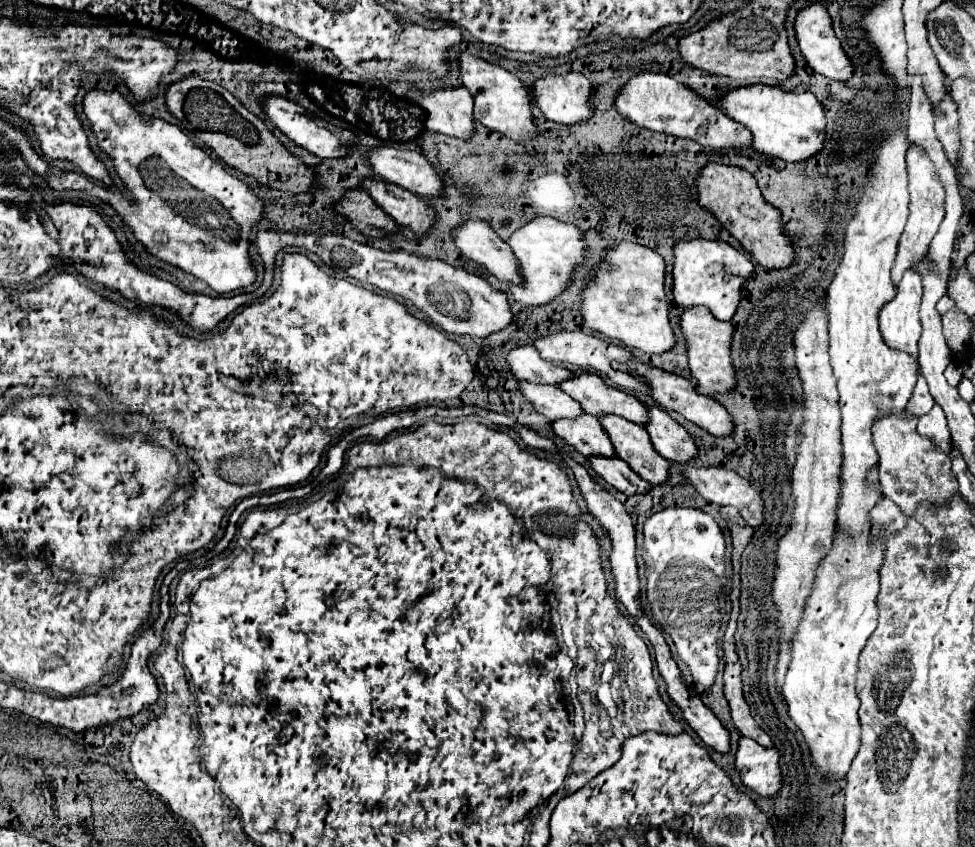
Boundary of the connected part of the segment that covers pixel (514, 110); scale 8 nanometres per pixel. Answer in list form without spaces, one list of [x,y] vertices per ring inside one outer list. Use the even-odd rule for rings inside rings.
[[[467,52],[461,54],[459,66],[463,84],[475,98],[475,120],[517,142],[527,142],[537,136],[539,128],[535,126],[535,118],[531,112],[531,96],[519,78],[509,74],[505,68],[489,64]]]

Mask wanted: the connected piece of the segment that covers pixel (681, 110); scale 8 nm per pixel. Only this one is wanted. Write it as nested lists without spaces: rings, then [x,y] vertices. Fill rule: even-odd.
[[[643,72],[633,76],[617,96],[617,110],[621,116],[629,118],[633,124],[641,128],[671,134],[675,138],[689,138],[713,150],[751,148],[751,132],[743,124],[737,124],[733,118],[723,114],[705,98],[701,98],[697,92],[693,92],[691,88],[667,74]]]

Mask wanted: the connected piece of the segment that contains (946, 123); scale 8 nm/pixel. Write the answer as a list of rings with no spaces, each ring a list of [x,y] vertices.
[[[945,96],[945,100],[935,108],[935,132],[951,164],[957,164],[957,150],[959,150],[957,128],[959,128],[957,106],[951,100],[951,96]]]

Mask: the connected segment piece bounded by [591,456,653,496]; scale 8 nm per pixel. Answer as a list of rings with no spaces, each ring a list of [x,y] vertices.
[[[591,458],[591,468],[605,480],[609,482],[613,488],[617,488],[619,492],[631,496],[631,494],[647,494],[653,484],[645,482],[641,476],[637,476],[627,462],[619,460],[619,458]]]

